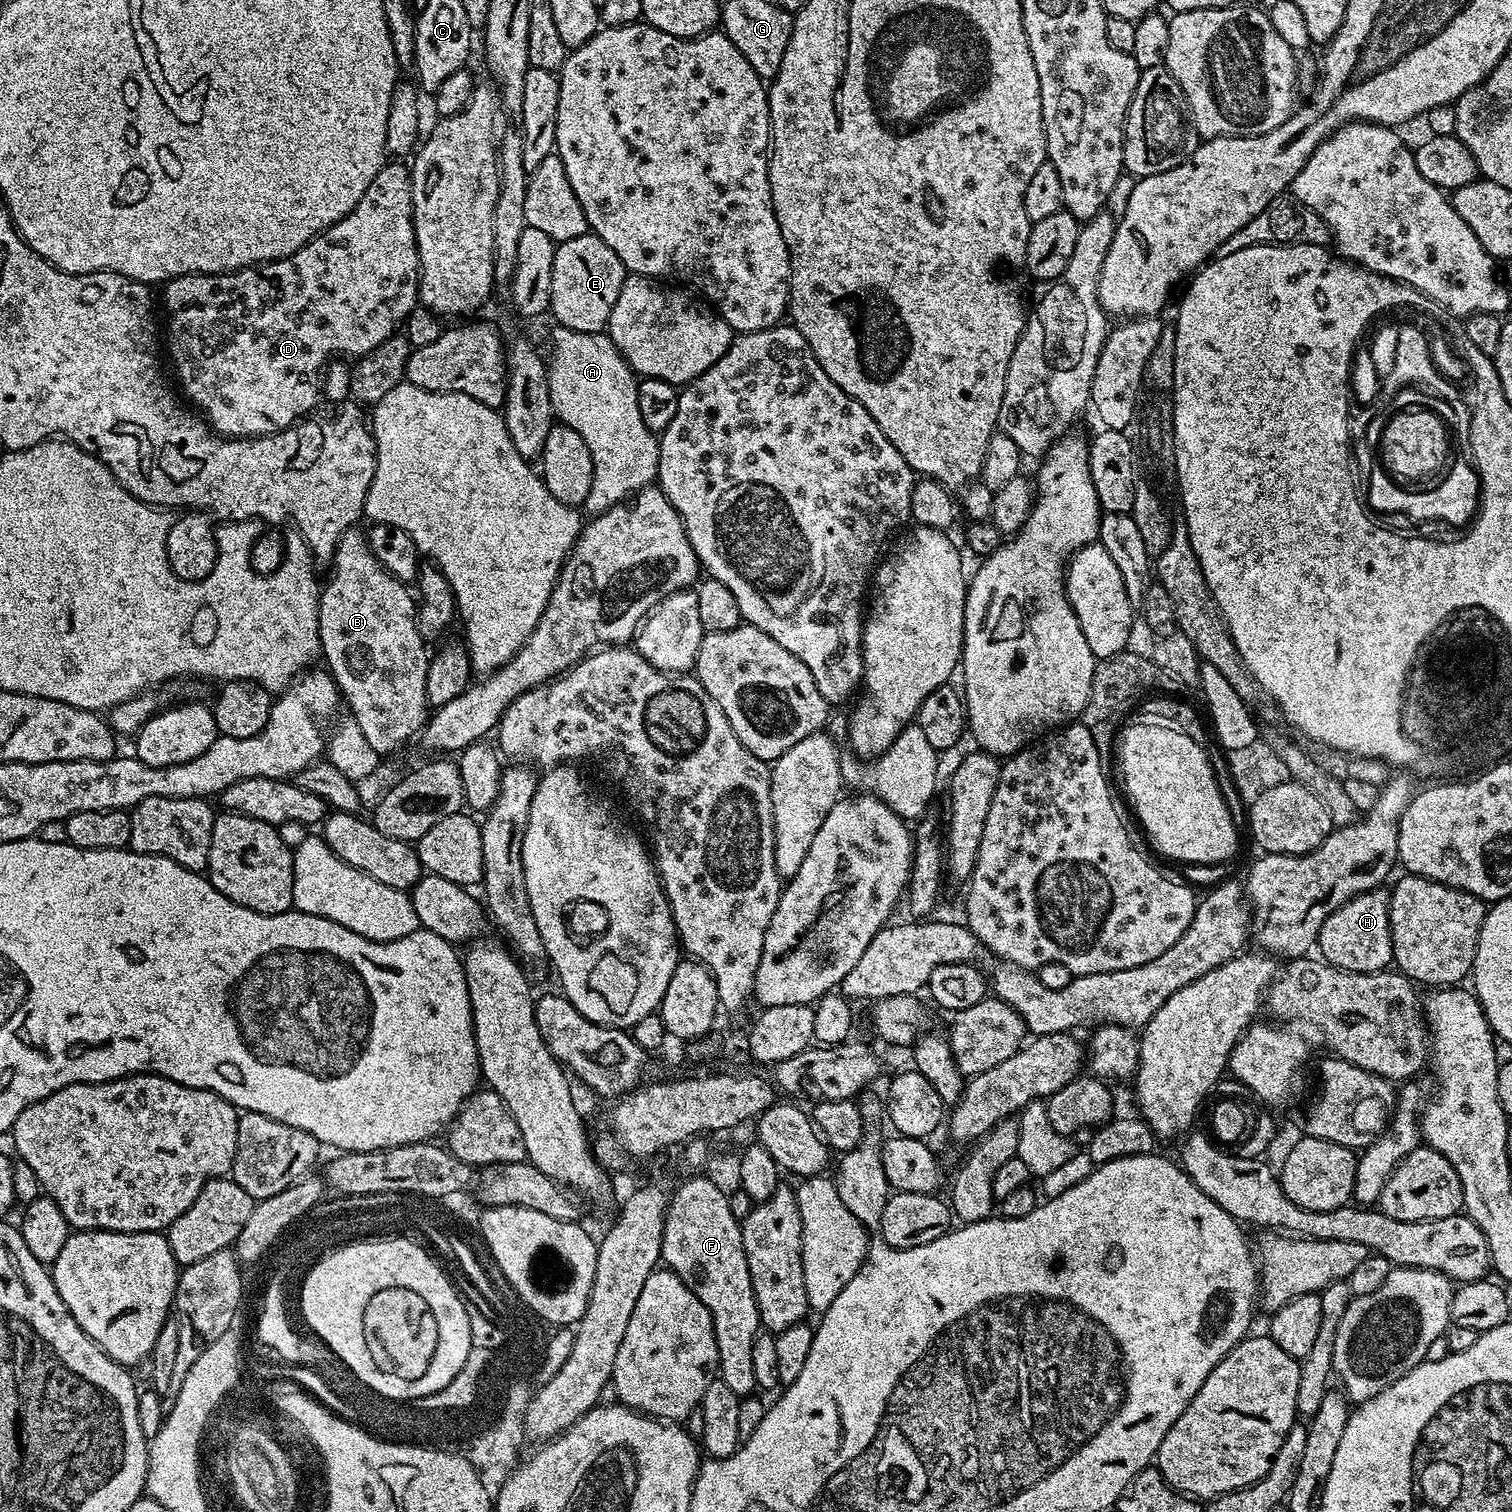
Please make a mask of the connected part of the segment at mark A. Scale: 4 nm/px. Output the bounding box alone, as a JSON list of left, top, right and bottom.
[547,326,660,514]

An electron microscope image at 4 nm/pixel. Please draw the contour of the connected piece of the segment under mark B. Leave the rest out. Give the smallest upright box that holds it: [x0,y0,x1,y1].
[318,526,430,754]

